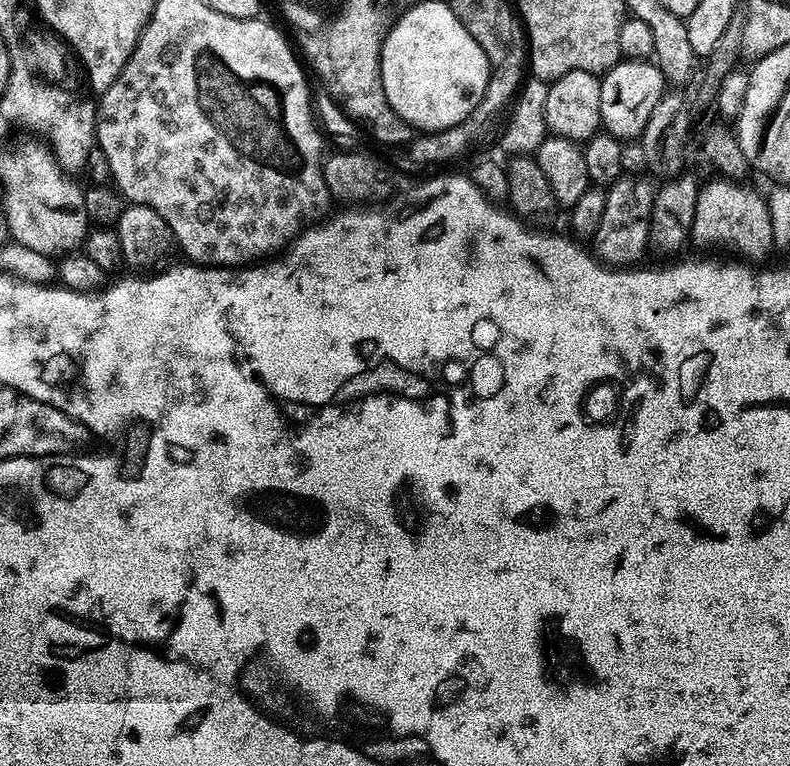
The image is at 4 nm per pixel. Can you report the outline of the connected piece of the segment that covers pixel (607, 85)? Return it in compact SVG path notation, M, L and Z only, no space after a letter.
M621 59L609 72L603 73L600 81L602 110L600 122L605 133L621 142L629 142L644 134L654 108L666 94L666 81L655 63L647 59Z

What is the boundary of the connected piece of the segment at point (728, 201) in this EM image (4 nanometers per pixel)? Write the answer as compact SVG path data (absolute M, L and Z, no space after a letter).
M716 178L709 184L705 183L698 194L696 203L696 213L692 223L691 239L696 240L700 248L725 248L728 252L733 252L733 257L744 262L752 260L764 260L774 251L772 242L772 223L770 222L770 210L767 199L763 195L759 196L752 188L747 188L747 183L729 180L727 178Z

